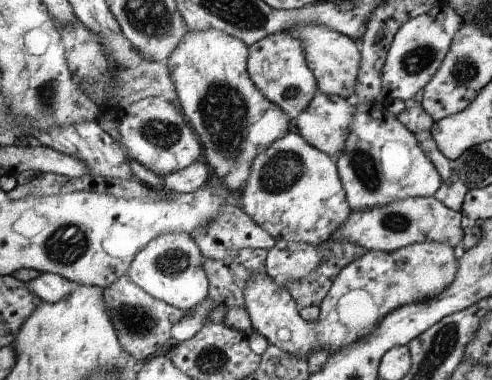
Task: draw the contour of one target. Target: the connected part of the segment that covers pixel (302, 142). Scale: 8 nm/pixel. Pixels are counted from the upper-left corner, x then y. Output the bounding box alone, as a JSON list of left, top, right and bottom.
[242,132,352,245]

